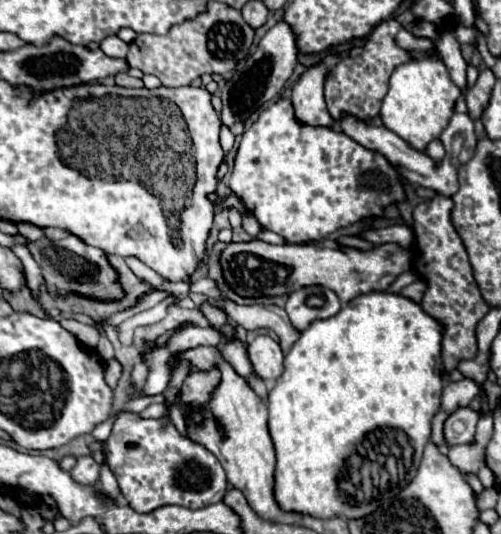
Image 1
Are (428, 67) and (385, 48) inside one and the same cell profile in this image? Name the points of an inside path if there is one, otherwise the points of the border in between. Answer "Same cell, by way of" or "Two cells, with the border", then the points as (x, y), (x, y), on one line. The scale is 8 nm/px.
Two cells, with the border (380, 115), (383, 100), (389, 91), (389, 82), (393, 72), (402, 63), (410, 62), (410, 59), (416, 57)

